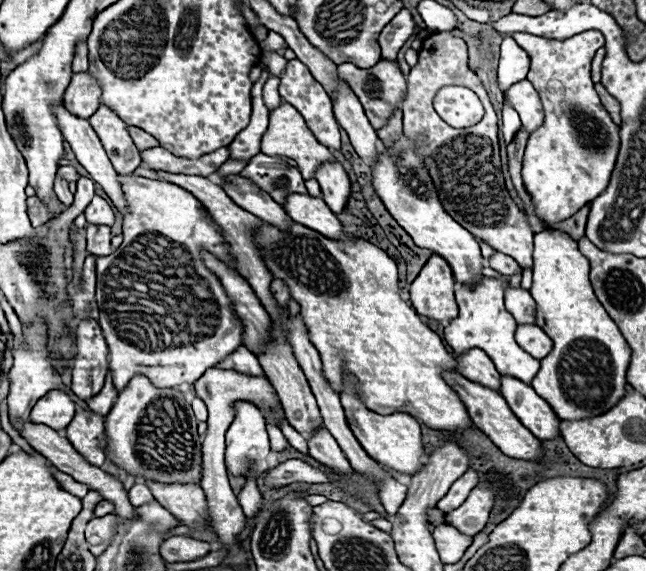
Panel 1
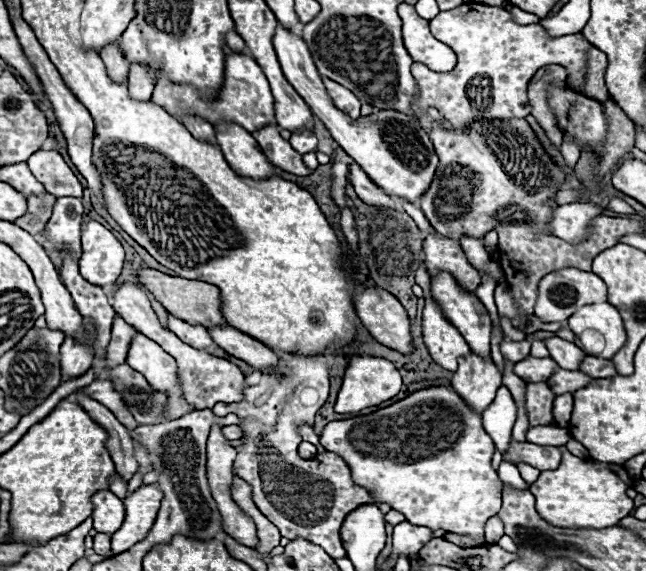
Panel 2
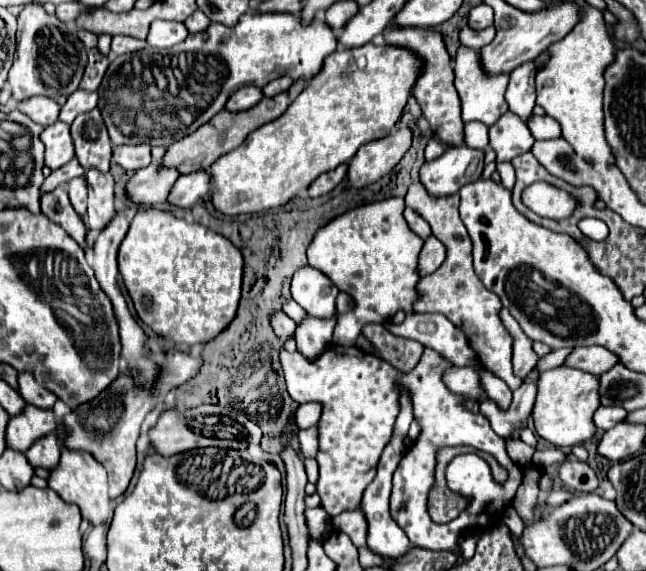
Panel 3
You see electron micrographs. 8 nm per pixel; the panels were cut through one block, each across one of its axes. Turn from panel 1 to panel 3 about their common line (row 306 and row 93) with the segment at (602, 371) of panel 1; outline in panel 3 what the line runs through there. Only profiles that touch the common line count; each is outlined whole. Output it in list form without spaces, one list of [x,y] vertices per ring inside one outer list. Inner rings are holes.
[[[590,4],[582,6],[582,20],[576,24],[572,34],[564,36],[548,48],[550,60],[536,74],[536,104],[546,110],[562,126],[562,138],[594,166],[616,164],[612,148],[604,134],[604,112],[602,112],[602,92],[604,92],[604,70],[614,62],[614,42],[608,34],[602,12]]]

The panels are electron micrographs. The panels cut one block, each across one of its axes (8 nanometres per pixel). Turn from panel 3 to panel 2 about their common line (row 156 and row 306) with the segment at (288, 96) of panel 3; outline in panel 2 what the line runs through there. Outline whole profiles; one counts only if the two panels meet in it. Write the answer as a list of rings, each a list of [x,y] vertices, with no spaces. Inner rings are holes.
[[[142,266],[136,272],[138,284],[142,284],[170,314],[174,314],[176,318],[182,318],[190,324],[200,324],[200,326],[218,326],[218,324],[226,324],[224,316],[220,314],[220,290],[212,284],[200,282],[200,280],[186,280],[186,278],[174,278],[168,274],[162,274],[154,268]]]

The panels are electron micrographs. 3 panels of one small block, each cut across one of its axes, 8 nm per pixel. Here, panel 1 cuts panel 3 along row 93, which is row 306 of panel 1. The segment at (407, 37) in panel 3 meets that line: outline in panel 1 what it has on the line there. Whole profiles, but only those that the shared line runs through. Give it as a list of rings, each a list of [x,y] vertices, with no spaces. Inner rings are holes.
[[[432,254],[420,270],[418,278],[410,284],[410,302],[420,316],[432,320],[452,320],[458,316],[454,300],[454,276],[446,260]]]

